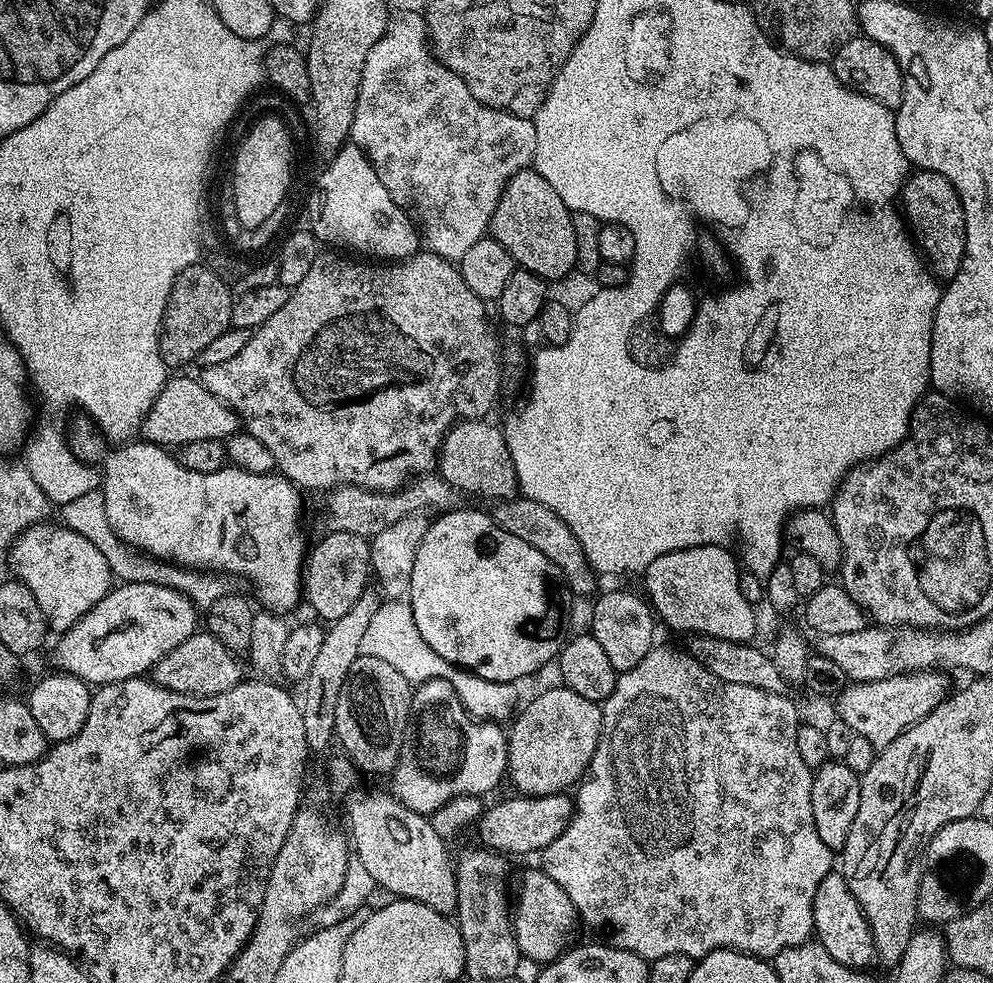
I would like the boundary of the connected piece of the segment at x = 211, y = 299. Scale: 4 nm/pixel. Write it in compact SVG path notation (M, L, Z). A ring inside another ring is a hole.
M189 266L178 274L170 290L164 321L160 327L160 353L169 369L180 370L183 364L199 361L202 350L230 327L232 302L213 272Z

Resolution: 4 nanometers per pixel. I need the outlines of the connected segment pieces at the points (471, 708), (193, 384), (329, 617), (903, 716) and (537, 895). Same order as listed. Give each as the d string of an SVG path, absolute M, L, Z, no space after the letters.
M392 598L381 603L374 618L370 618L370 626L366 626L360 650L365 656L390 662L390 666L394 666L394 670L398 670L398 674L402 674L402 678L406 678L413 686L419 686L428 680L445 680L464 703L464 709L469 716L477 720L504 722L504 719L507 721L517 711L518 703L512 697L512 684L499 684L476 676L473 672L466 672L457 664L451 664L446 658L436 654L426 644L422 634L418 634L418 626L412 617L412 606L407 599Z
M176 374L169 379L164 389L158 394L156 401L150 406L142 425L143 439L149 444L159 444L172 450L182 444L198 442L198 438L214 438L225 441L235 434L238 431L236 413L227 404L222 403L218 398L214 398L214 394L210 394L210 390L206 390L206 386L202 386L199 379L192 377L191 380L188 376L180 375L184 374Z
M328 530L313 548L311 545L302 573L302 596L306 604L308 600L309 606L321 616L321 621L331 622L342 618L353 608L354 602L358 602L358 598L369 591L371 549L372 545L365 537L335 530Z
M943 671L907 672L904 676L891 676L869 684L849 683L835 697L835 715L850 726L850 730L868 739L877 750L890 746L905 730L930 714L946 699L948 680Z
M539 867L528 868L520 876L520 885L514 888L514 911L512 929L520 947L521 957L537 960L537 965L551 964L569 947L568 939L578 925L578 915L570 894L554 882Z

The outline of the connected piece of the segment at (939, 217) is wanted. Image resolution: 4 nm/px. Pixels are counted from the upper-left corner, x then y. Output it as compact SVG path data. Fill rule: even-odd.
M913 171L900 189L898 204L907 227L919 251L926 257L933 275L944 282L951 280L962 264L966 250L965 210L953 183L936 171Z

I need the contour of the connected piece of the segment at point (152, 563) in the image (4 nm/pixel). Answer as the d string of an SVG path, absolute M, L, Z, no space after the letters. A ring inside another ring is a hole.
M96 489L72 502L61 505L59 519L65 527L89 538L90 542L97 546L102 556L106 558L113 577L121 583L137 584L138 582L150 582L152 585L166 586L168 589L176 589L190 598L195 607L206 612L210 605L224 596L237 595L246 586L244 577L229 572L210 572L200 569L187 569L175 565L169 561L160 561L154 557L145 556L143 553L132 551L127 544L122 542L113 533L109 524L108 514L105 506L105 496L101 489Z

